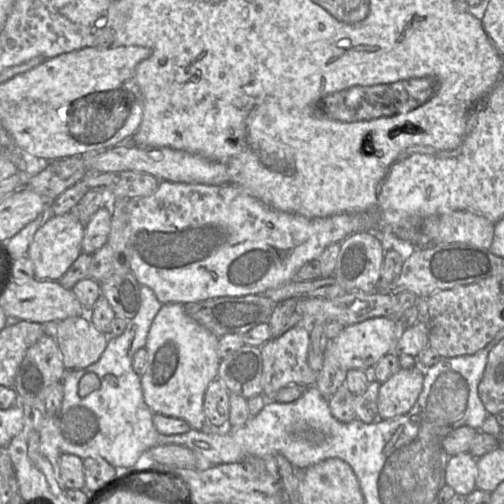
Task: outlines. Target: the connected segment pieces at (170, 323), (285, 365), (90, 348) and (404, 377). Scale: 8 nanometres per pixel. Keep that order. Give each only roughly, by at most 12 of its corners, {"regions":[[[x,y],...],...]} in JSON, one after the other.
{"regions":[[[184,304],[148,333],[144,400],[209,432],[204,394],[219,338]],[[296,325],[261,346],[267,400],[290,384],[315,386],[310,332]],[[88,313],[52,326],[67,370],[99,360],[108,336]],[[400,368],[380,384],[378,418],[407,413],[424,368]]]}

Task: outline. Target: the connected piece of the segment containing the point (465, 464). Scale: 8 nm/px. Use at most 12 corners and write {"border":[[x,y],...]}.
{"border":[[450,456],[445,482],[457,495],[476,489],[477,459]]}

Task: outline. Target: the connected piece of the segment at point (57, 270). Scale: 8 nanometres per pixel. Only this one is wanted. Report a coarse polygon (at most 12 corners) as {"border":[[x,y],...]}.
{"border":[[54,215],[27,257],[34,277],[59,281],[82,253],[85,223]]}

